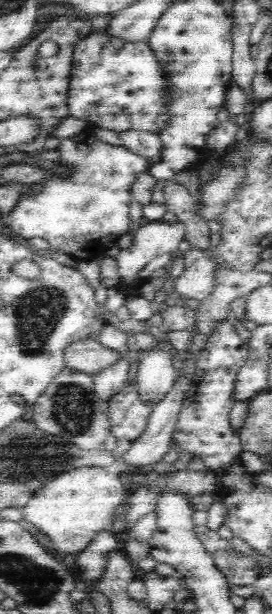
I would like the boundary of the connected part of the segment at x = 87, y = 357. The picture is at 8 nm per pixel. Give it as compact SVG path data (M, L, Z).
M88 338L71 343L65 349L65 367L93 377L99 376L103 369L117 364L124 358L109 347L104 347L97 339Z

